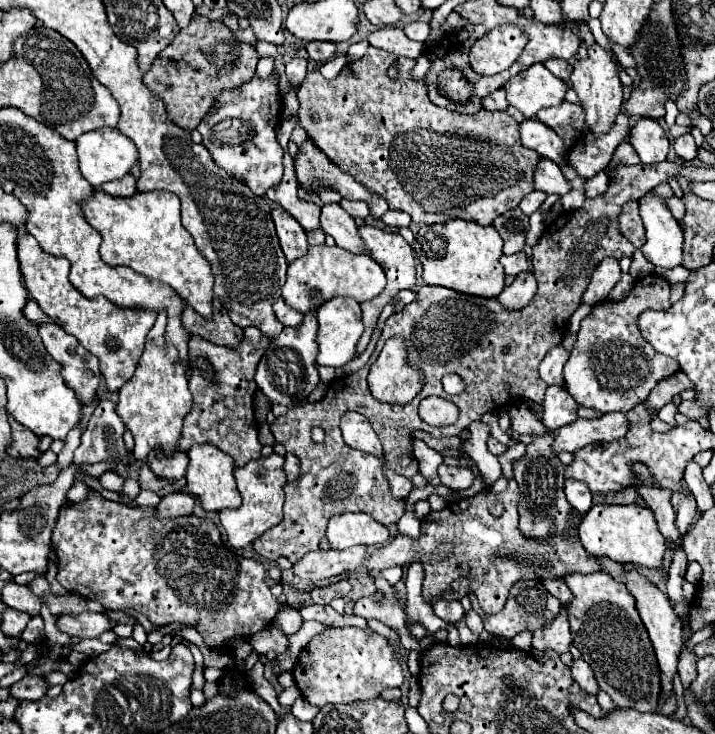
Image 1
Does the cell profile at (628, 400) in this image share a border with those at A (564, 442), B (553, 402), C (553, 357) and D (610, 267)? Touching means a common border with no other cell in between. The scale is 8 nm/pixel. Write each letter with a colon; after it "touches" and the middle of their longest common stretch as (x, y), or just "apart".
A: touches (613, 411)
B: touches (571, 395)
C: touches (563, 368)
D: touches (598, 302)

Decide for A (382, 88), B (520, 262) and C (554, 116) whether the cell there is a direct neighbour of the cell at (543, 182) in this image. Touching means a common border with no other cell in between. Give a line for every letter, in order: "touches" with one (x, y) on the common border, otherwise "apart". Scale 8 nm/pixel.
A: touches (534, 173)
B: apart
C: apart

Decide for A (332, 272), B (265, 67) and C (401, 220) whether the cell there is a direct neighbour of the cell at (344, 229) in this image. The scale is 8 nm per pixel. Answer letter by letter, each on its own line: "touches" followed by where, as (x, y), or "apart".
A: touches (350, 251)
B: apart
C: apart

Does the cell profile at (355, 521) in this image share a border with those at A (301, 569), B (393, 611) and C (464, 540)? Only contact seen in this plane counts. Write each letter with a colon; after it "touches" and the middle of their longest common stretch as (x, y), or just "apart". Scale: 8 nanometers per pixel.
A: touches (351, 546)
B: apart
C: touches (382, 545)

